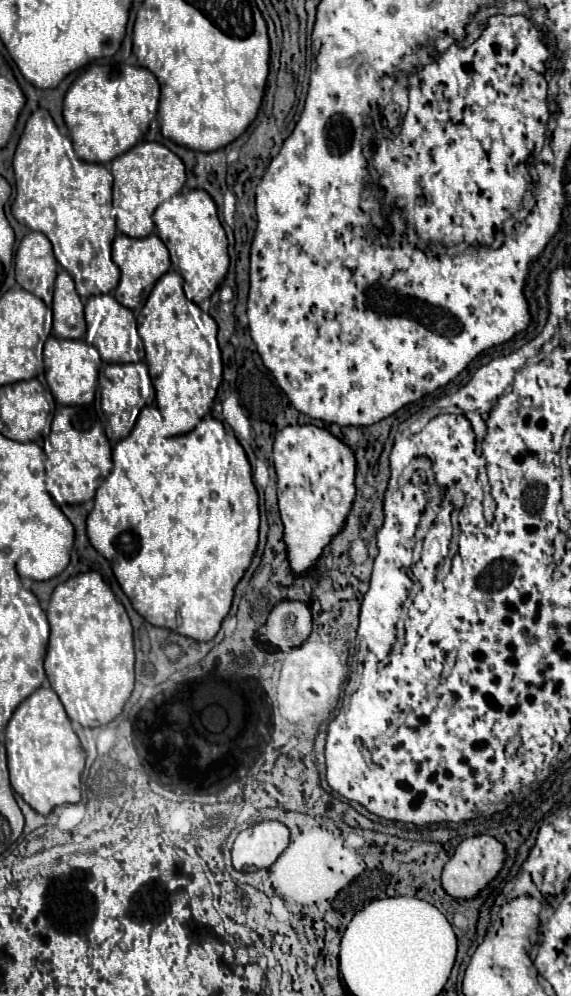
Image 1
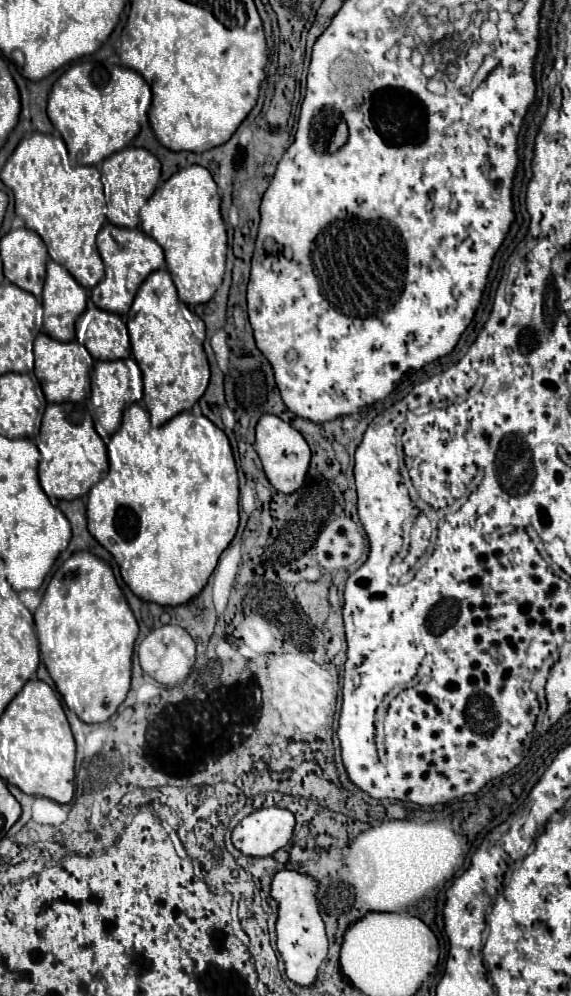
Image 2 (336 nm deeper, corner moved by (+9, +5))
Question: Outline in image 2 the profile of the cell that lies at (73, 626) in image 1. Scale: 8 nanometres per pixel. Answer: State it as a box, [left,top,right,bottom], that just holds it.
[33,551,139,723]

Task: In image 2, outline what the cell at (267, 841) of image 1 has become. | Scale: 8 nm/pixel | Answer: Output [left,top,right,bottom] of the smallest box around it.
[231,807,295,857]

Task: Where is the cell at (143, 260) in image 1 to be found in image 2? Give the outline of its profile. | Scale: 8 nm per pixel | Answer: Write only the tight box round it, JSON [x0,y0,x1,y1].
[91,223,165,315]

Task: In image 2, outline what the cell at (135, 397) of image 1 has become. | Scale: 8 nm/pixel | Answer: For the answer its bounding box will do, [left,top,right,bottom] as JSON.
[91,358,143,433]

